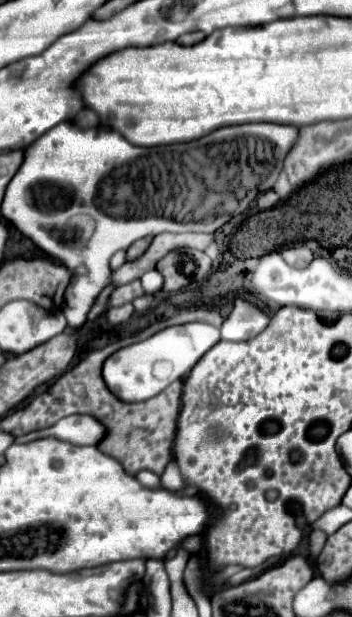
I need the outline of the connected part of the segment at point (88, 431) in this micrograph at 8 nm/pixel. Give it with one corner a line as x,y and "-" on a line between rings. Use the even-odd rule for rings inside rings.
69,415
57,421
53,427
27,433
23,443
41,439
41,437
57,437
75,445
97,445
105,436
106,429
95,418
89,415

